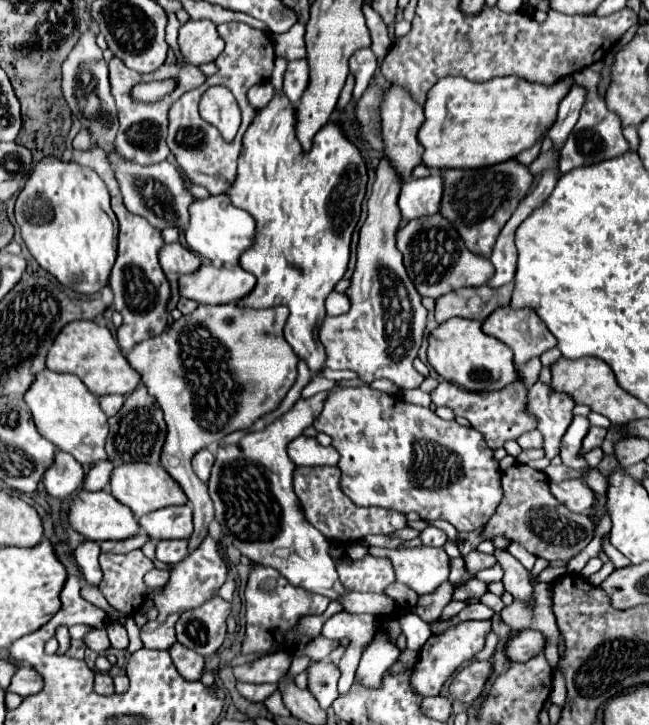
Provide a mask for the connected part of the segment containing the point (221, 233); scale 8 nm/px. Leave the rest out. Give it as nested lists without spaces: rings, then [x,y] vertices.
[[[209,196],[203,200],[195,200],[189,206],[189,226],[185,230],[185,240],[193,252],[207,260],[221,260],[225,264],[239,262],[243,250],[247,250],[255,236],[255,220],[249,212],[233,206],[227,196]]]

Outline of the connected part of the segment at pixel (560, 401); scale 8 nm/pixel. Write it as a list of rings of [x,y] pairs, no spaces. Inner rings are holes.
[[[535,382],[529,390],[529,412],[537,416],[539,424],[537,430],[545,438],[545,458],[553,460],[559,454],[559,442],[565,434],[567,426],[573,420],[573,408],[575,402],[567,398],[567,394],[559,394],[557,390],[551,390],[551,384]]]

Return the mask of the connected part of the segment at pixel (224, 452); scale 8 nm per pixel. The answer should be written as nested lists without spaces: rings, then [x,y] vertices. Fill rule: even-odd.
[[[319,392],[311,398],[299,398],[287,414],[271,422],[265,430],[247,434],[233,446],[221,446],[207,486],[215,504],[215,520],[243,556],[255,564],[277,568],[293,586],[341,600],[349,590],[339,582],[327,538],[303,518],[303,510],[293,492],[295,464],[287,456],[287,444],[313,424],[323,410],[327,394]]]

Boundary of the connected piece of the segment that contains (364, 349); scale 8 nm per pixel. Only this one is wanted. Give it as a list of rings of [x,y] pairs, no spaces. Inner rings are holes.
[[[379,162],[377,166],[377,176],[373,182],[373,192],[367,202],[369,214],[365,224],[361,226],[359,232],[359,246],[357,246],[357,266],[351,276],[351,288],[347,290],[347,296],[351,298],[351,308],[343,316],[335,318],[325,318],[319,330],[319,340],[325,346],[327,352],[327,368],[331,370],[353,370],[357,376],[365,382],[371,384],[377,378],[387,378],[395,382],[399,388],[419,388],[421,382],[425,380],[415,368],[413,360],[417,356],[417,350],[421,346],[425,322],[427,322],[427,310],[421,304],[421,296],[415,290],[413,282],[409,280],[405,266],[403,266],[403,256],[399,254],[395,246],[395,234],[399,230],[401,214],[397,206],[397,198],[401,192],[401,180],[395,174],[395,170],[387,162]]]

